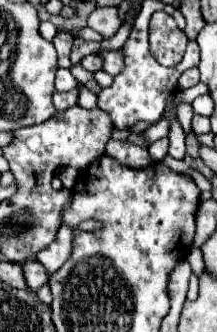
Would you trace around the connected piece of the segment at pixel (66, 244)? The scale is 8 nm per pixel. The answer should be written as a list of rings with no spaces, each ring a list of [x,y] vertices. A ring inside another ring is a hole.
[[[60,226],[58,234],[56,234],[56,242],[52,242],[52,246],[48,246],[46,250],[40,250],[40,254],[36,256],[48,270],[48,274],[56,272],[72,254],[72,240],[74,240],[74,230],[72,226]]]

